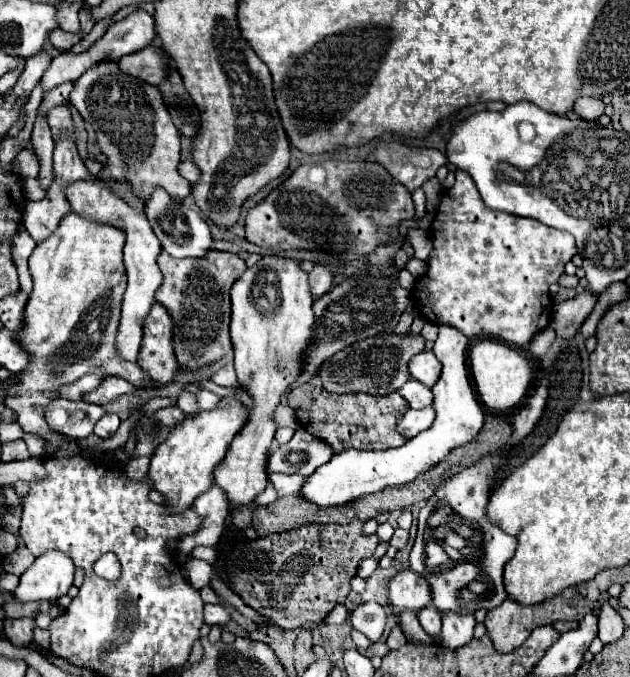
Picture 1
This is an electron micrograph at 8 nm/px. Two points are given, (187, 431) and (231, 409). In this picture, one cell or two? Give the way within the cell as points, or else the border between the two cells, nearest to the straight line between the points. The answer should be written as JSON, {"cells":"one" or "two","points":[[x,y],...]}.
{"cells":"one","points":[[195,439]]}

